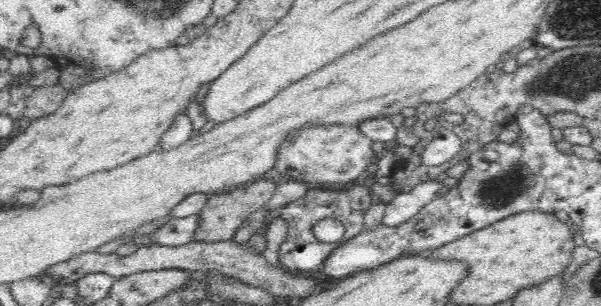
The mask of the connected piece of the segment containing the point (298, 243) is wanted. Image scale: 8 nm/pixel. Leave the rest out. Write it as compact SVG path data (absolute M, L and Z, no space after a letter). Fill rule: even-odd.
M393 149L384 151L375 161L377 171L371 178L366 178L363 184L355 182L348 185L348 189L344 190L326 190L326 189L309 189L300 199L286 203L284 207L278 207L270 212L266 225L258 229L257 232L249 239L247 248L255 254L263 254L266 251L267 239L266 230L271 221L277 217L282 217L288 223L288 235L282 243L279 250L279 263L284 266L288 272L298 271L318 271L329 259L330 253L341 247L341 245L364 232L364 217L368 208L372 205L372 197L370 191L372 188L377 188L375 179L381 176L390 176L394 163ZM324 219L336 219L340 221L345 228L344 238L336 244L321 244L321 242L313 234L313 226L318 221Z

